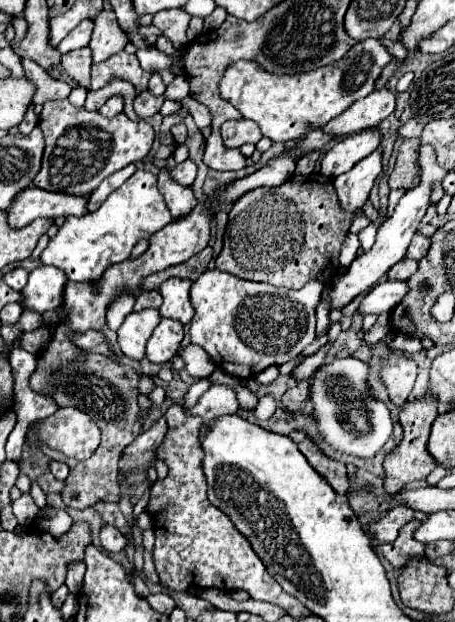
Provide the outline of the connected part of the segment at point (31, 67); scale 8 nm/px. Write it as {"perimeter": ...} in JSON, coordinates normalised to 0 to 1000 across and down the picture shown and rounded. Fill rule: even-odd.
{"perimeter":[[[51,93],[51,113],[55,113],[55,125],[68,129],[77,135],[77,154],[73,154],[73,167],[95,167],[103,161],[121,161],[121,158],[147,158],[156,148],[156,138],[112,125],[81,100]]]}

